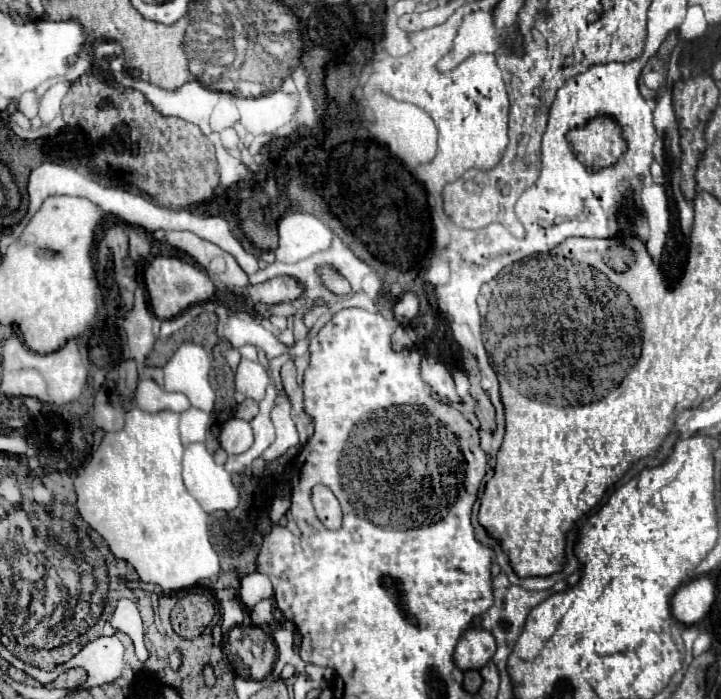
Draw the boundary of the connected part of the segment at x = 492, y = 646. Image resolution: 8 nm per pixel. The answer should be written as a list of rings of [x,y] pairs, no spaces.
[[[468,630],[456,644],[454,664],[462,672],[480,670],[486,662],[490,662],[494,652],[496,652],[496,640],[492,638],[492,634],[488,634],[488,630]]]

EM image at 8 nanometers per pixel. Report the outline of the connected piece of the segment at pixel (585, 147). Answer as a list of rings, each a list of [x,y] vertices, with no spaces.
[[[596,118],[596,122],[588,122],[584,130],[572,130],[568,140],[588,166],[610,166],[624,152],[620,128],[616,122],[608,122],[608,118]]]

